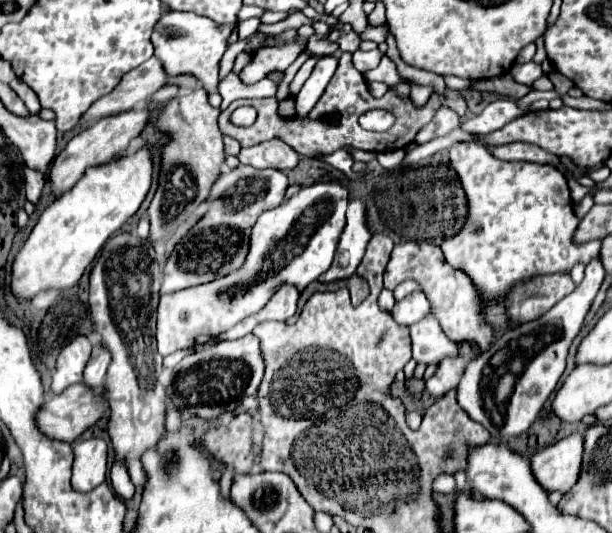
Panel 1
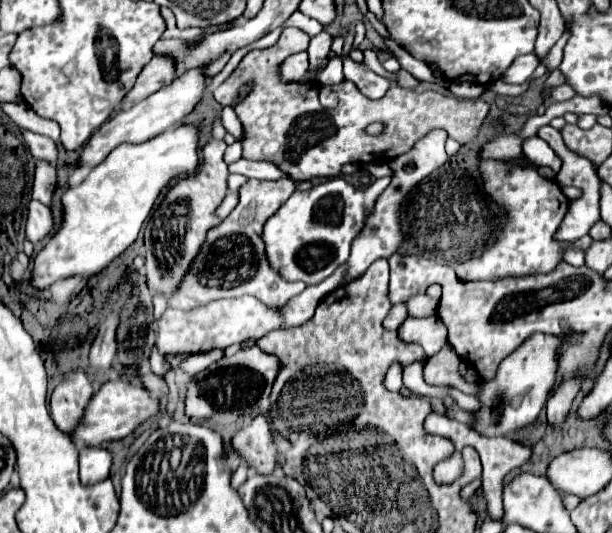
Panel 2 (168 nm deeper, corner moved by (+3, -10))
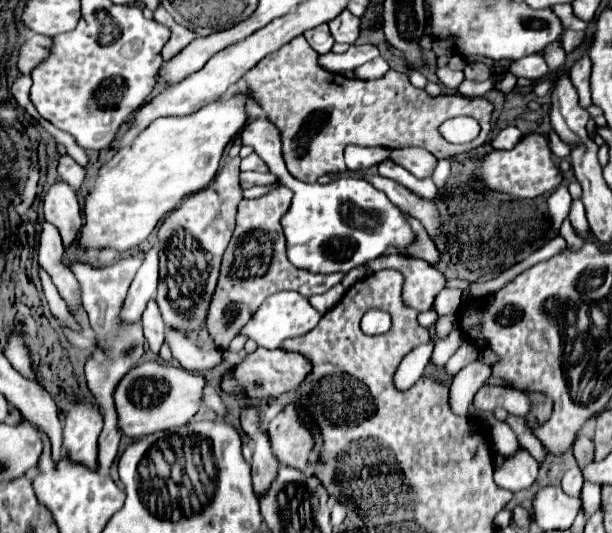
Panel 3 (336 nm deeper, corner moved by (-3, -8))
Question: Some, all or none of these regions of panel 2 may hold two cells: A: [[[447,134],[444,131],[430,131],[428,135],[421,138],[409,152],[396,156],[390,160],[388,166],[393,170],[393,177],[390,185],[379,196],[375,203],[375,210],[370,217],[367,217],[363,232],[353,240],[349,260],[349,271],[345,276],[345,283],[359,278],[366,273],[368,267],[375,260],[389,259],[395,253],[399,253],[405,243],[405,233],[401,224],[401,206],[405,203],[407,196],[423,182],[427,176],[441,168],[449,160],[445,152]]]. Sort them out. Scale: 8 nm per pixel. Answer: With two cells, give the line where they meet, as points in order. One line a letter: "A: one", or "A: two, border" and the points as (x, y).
A: one

